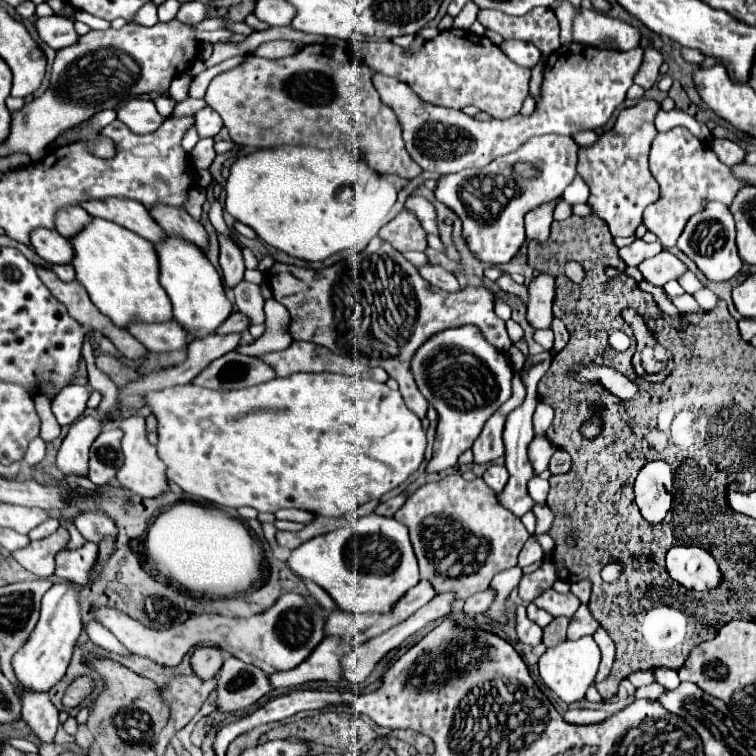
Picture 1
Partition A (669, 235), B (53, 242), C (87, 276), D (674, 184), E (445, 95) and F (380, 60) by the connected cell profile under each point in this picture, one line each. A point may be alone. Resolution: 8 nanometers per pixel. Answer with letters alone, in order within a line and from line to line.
A D
B
C
E F

